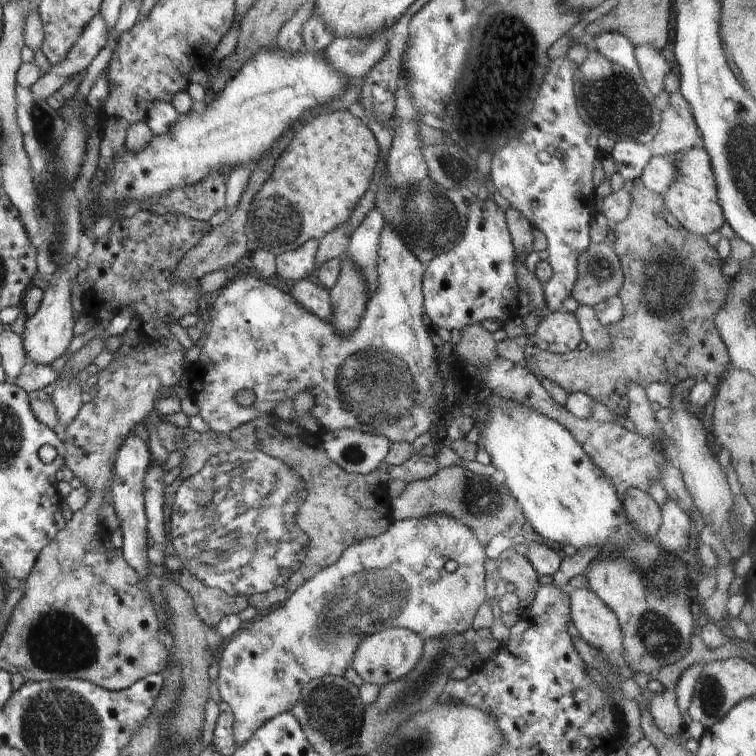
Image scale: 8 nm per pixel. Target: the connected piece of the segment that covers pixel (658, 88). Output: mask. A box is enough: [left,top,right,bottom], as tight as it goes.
[635,45,672,97]

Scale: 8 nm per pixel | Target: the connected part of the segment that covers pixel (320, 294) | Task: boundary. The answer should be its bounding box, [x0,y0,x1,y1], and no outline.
[288,278,331,321]

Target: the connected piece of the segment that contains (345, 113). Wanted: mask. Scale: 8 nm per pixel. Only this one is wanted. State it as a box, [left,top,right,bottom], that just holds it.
[246,109,379,256]

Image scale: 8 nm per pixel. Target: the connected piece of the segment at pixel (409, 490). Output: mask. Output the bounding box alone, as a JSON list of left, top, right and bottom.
[390,465,525,547]

